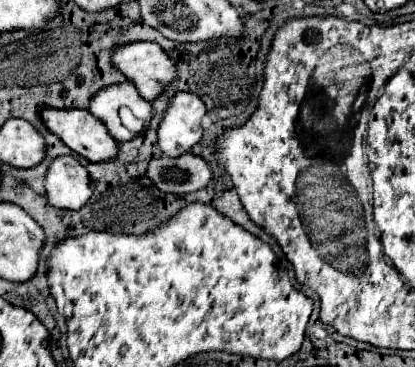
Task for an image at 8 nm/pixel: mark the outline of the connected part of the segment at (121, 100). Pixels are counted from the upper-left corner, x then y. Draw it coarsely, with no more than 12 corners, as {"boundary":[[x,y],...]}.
{"boundary":[[130,81],[100,89],[88,113],[108,127],[118,143],[134,133],[120,123],[128,107],[142,121],[152,113]]}

